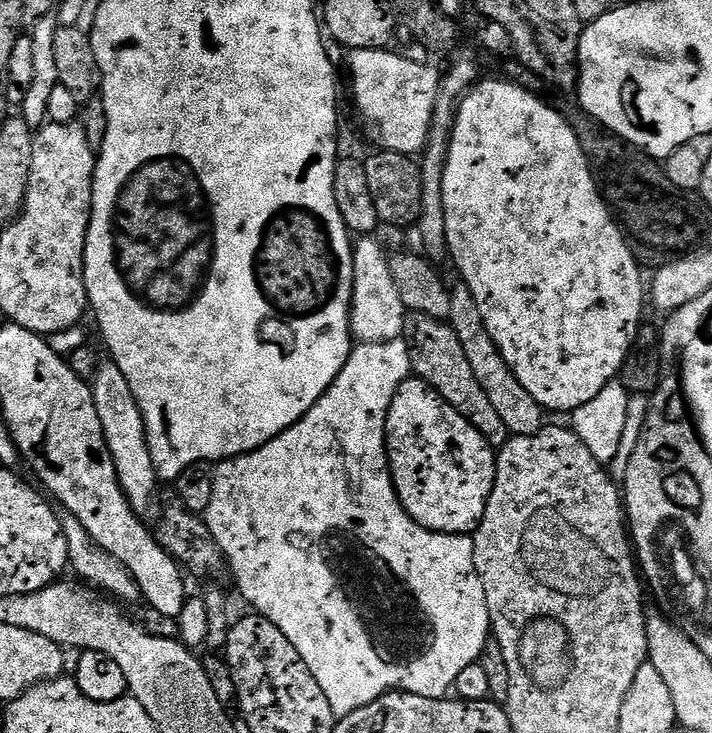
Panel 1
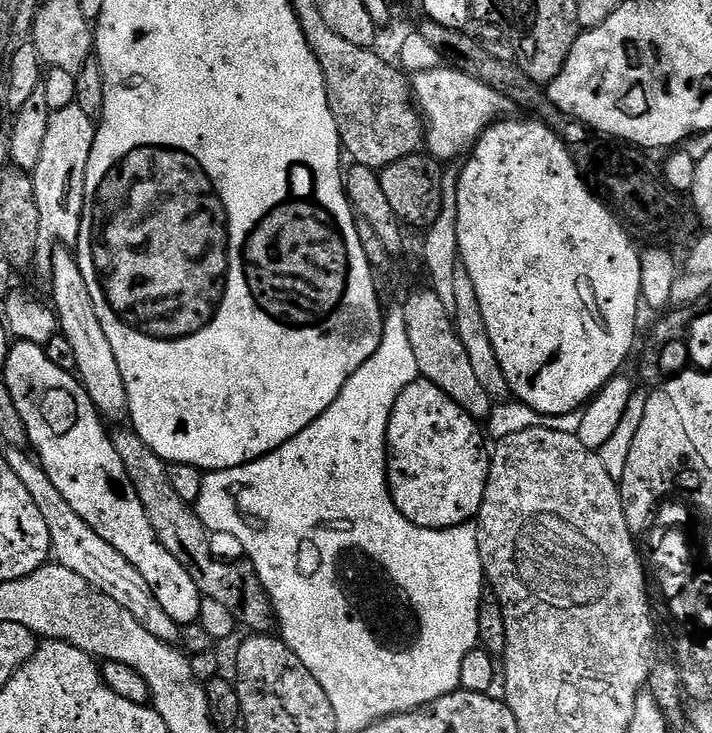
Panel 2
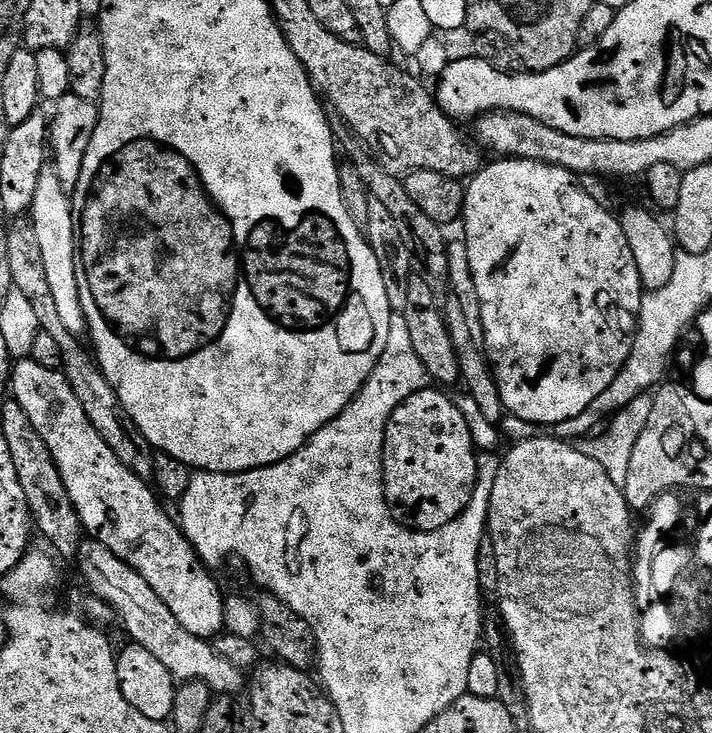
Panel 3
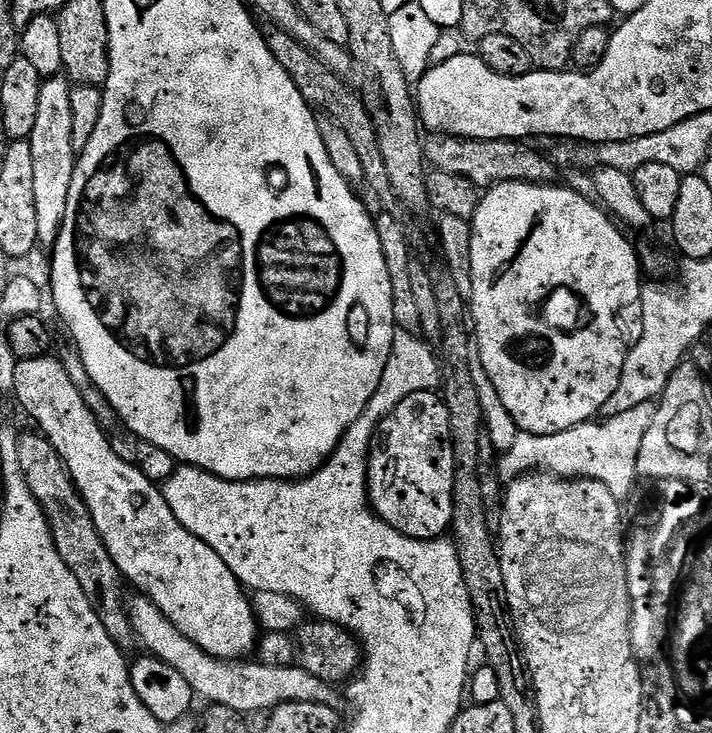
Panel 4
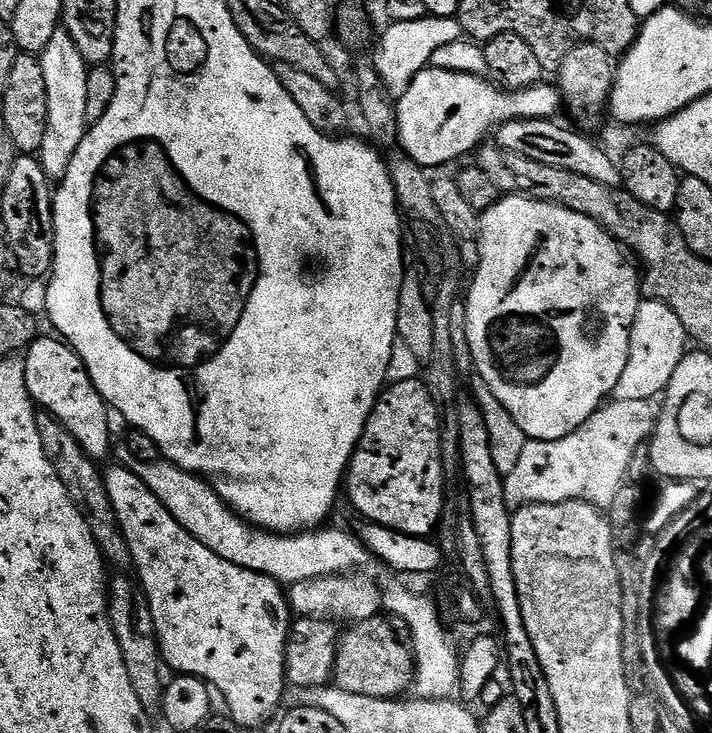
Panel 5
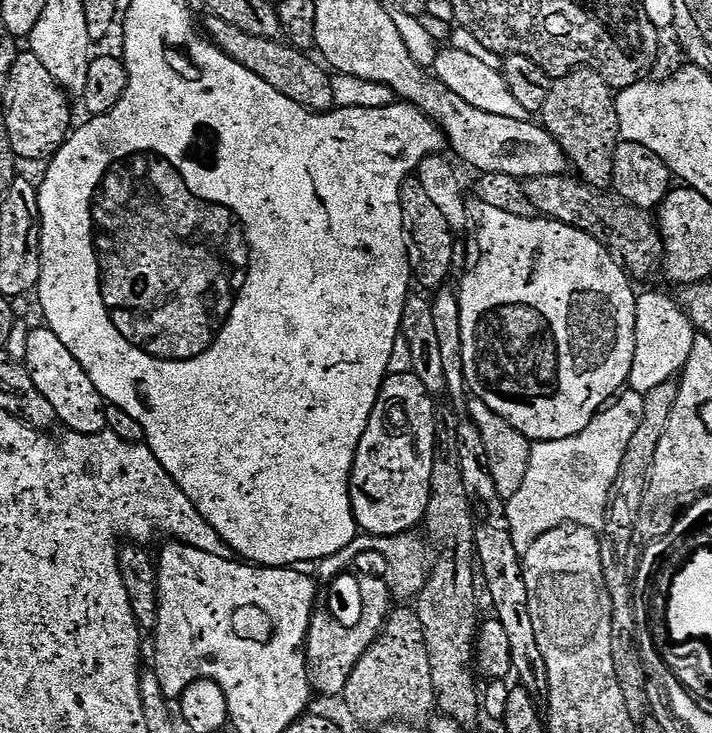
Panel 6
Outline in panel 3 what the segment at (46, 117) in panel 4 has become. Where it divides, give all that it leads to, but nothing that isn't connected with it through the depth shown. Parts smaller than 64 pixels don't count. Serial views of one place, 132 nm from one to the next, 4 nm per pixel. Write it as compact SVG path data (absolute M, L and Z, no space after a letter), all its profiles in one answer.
M46 166L42 170L42 178L38 178L38 194L34 194L30 219L38 234L38 243L46 266L46 279L58 309L58 315L66 330L70 330L70 334L78 338L83 337L88 331L88 323L78 294L76 219L72 217L71 195L62 186L62 182L58 182L58 174L51 166Z

